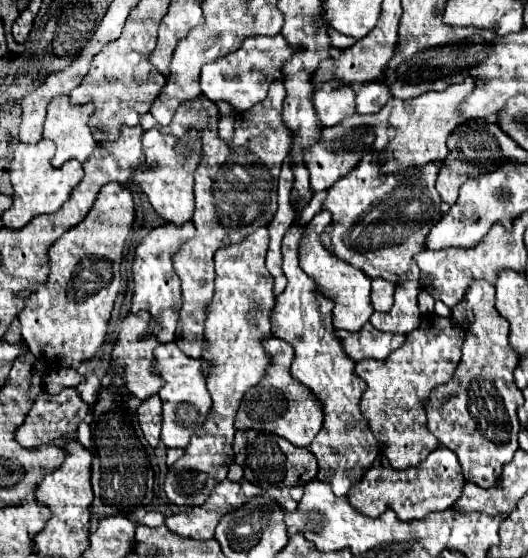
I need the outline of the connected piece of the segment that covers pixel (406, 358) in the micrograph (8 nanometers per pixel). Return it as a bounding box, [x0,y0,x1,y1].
[356,313,466,469]

